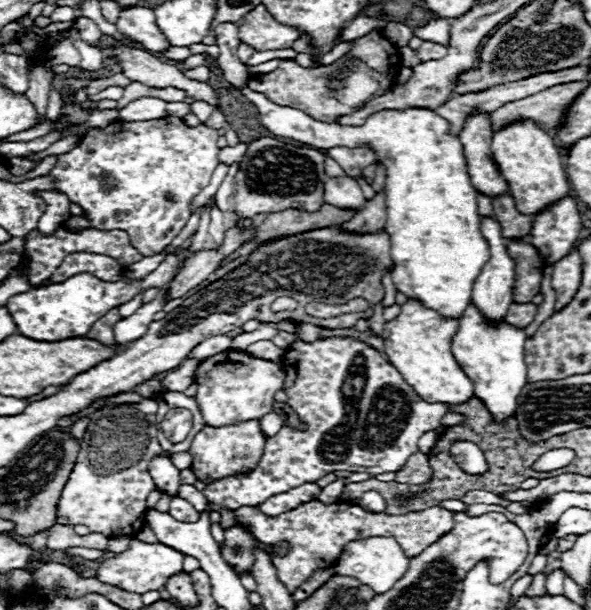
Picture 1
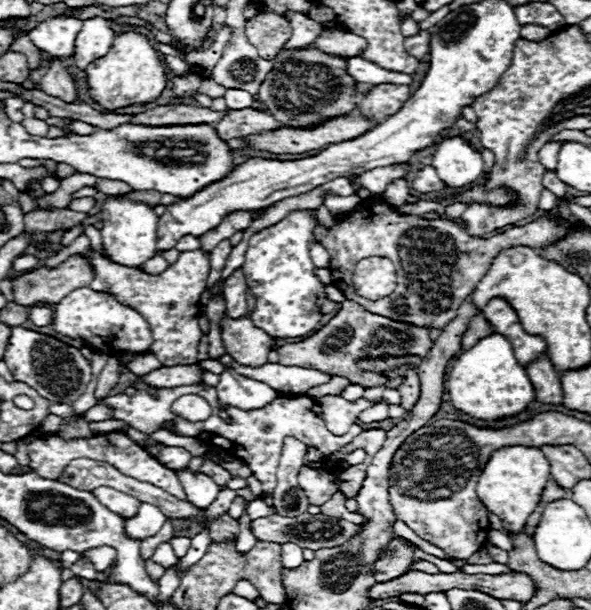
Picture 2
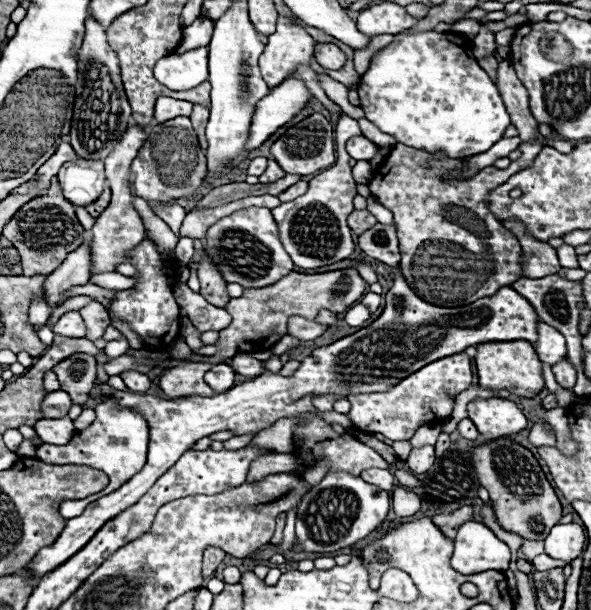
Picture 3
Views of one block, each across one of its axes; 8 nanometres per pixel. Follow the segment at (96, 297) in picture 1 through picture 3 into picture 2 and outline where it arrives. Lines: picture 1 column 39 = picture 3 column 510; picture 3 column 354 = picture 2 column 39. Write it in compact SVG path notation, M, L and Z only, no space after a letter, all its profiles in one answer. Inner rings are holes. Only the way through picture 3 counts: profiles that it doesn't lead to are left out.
M22 326L12 328L8 346L4 350L4 362L18 382L32 386L40 396L50 402L76 402L92 380L90 360L86 360L78 348L56 340L54 336L26 330Z

